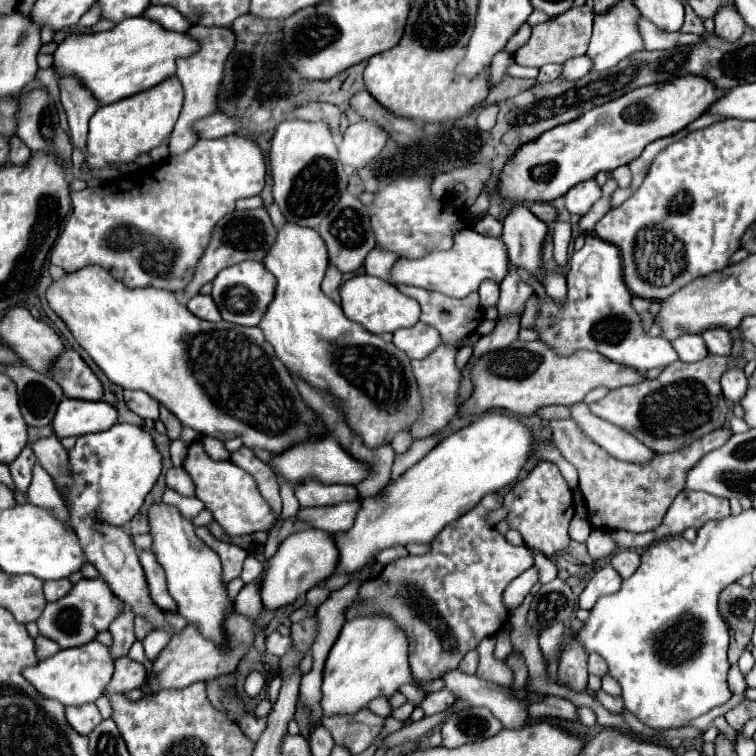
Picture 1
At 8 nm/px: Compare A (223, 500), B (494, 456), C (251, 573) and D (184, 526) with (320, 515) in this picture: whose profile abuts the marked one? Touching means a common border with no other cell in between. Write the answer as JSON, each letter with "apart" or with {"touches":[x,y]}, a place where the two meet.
{"A":"apart","B":{"touches":[353,520]},"C":"apart","D":"apart"}

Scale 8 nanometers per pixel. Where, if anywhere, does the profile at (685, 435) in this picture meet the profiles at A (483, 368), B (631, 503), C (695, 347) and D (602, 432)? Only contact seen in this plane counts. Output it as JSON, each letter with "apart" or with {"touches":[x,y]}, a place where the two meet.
{"A":{"touches":[626,385]},"B":{"touches":[690,443]},"C":{"touches":[694,361]},"D":{"touches":[622,428]}}

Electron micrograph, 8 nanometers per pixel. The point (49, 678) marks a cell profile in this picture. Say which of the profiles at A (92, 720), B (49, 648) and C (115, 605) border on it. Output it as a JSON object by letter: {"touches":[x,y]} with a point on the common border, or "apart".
{"A":{"touches":[80,706]},"B":{"touches":[49,656]},"C":{"touches":[78,645]}}

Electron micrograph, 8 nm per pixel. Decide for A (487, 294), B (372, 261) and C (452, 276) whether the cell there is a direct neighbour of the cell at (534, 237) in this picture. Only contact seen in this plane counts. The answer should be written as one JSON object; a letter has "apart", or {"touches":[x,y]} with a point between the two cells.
{"A":"apart","B":"apart","C":{"touches":[505,248]}}

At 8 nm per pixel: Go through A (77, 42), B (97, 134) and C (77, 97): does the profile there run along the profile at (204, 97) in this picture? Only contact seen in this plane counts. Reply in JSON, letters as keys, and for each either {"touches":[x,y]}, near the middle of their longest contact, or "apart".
{"A":{"touches":[188,55]},"B":{"touches":[181,106]},"C":"apart"}

